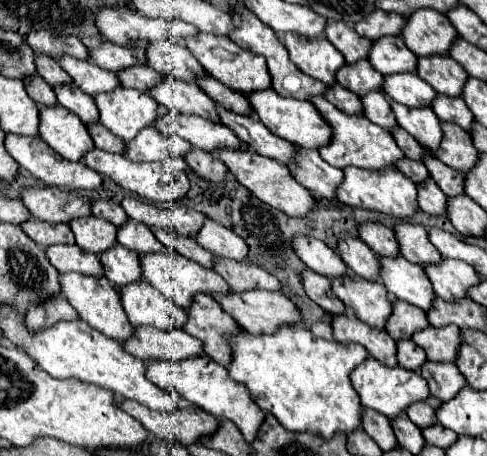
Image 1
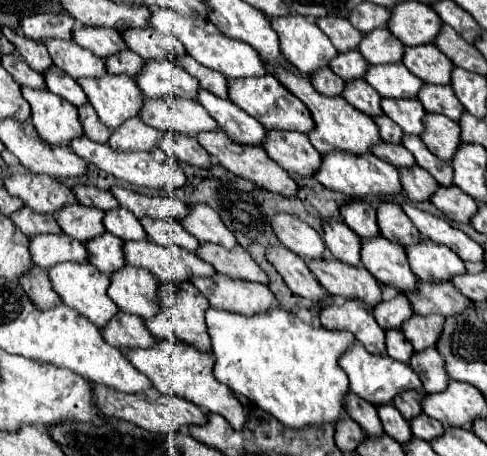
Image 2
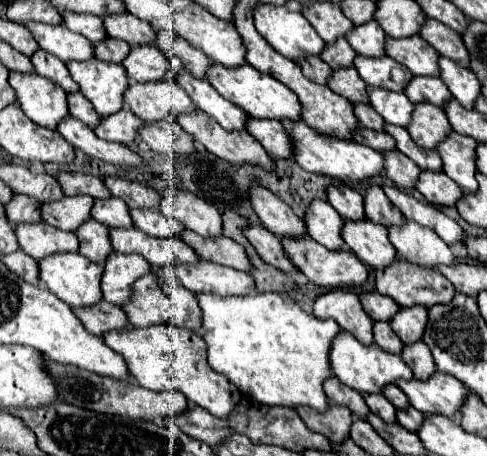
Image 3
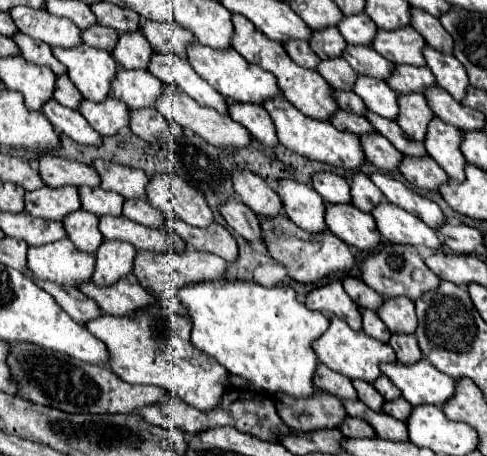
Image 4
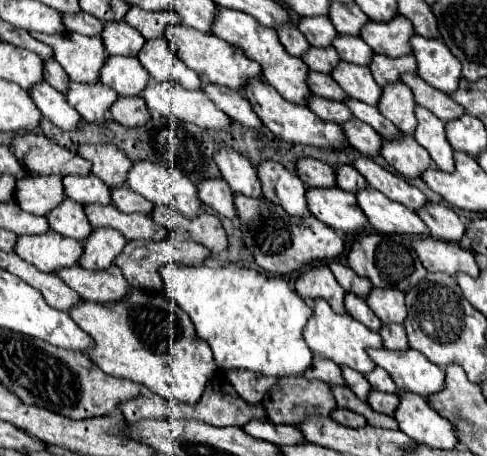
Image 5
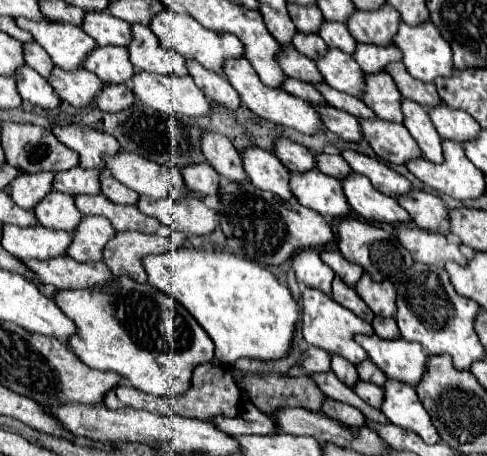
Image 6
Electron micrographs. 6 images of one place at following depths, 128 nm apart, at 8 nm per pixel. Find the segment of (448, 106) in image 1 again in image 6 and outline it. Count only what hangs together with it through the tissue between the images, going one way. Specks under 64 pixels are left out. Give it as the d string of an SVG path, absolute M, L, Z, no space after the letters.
M360 44L356 48L356 62L360 68L364 68L366 74L378 74L384 72L384 68L392 62L402 60L402 52L395 45L392 46L374 46L374 44Z

